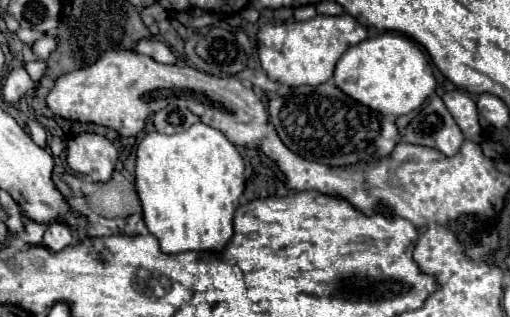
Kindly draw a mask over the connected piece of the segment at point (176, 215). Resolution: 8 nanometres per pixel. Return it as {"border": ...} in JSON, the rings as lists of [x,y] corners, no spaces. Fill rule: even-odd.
{"border":[[[194,124],[192,128],[180,132],[180,134],[172,134],[172,136],[166,136],[166,134],[160,134],[160,132],[148,132],[144,136],[144,140],[138,144],[138,150],[136,150],[136,192],[140,196],[140,202],[142,202],[142,212],[144,212],[144,222],[150,230],[150,234],[154,234],[160,242],[160,250],[166,252],[166,254],[178,254],[178,252],[184,252],[184,250],[198,250],[198,252],[222,252],[228,244],[228,240],[232,238],[232,218],[234,218],[234,212],[238,208],[238,202],[240,202],[240,196],[244,192],[244,160],[240,156],[240,152],[236,150],[236,146],[216,128],[208,126],[208,124]]]}

